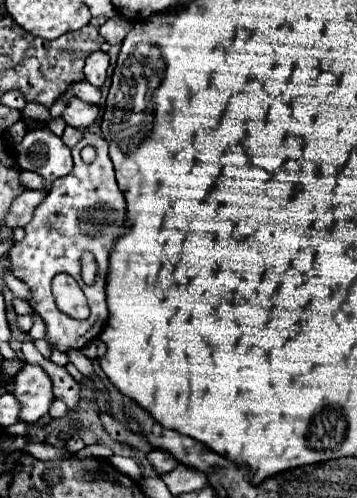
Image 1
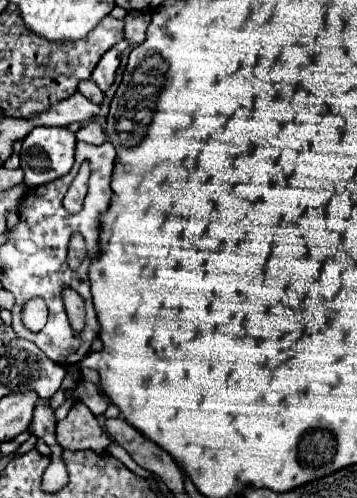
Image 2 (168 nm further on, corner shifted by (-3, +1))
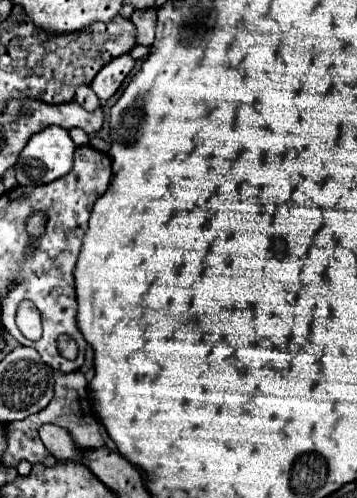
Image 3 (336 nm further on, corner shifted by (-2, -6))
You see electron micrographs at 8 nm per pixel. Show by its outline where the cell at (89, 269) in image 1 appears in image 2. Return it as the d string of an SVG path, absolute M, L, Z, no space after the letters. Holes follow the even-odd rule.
M74 234L70 238L70 248L68 248L68 266L76 270L84 258L86 258L86 242L82 234Z

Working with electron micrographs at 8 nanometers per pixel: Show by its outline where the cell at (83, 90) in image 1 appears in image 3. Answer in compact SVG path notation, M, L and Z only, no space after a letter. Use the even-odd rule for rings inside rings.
M79 87L79 91L77 91L77 95L75 95L75 101L81 105L81 107L85 107L87 111L93 111L93 109L99 109L101 107L101 101L97 99L97 95L93 93L93 89L91 87Z

